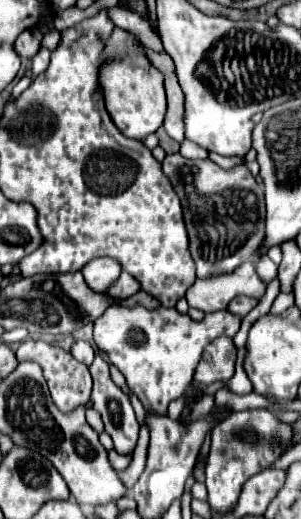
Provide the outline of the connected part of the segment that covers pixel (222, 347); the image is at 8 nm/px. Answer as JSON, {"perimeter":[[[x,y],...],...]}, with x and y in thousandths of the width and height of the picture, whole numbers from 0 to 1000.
{"perimeter":[[[718,653],[711,661],[684,665],[671,692],[651,707],[645,730],[658,738],[757,734],[777,723],[777,696],[784,696],[784,669],[771,653]]]}

